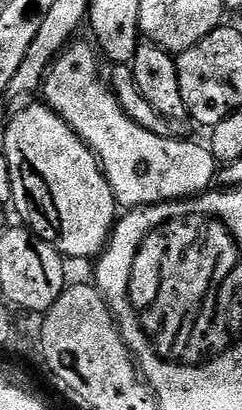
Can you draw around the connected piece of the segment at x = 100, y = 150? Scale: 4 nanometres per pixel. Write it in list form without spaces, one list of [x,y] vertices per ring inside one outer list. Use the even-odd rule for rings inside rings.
[[[72,42],[51,64],[41,95],[91,148],[113,189],[116,204],[123,209],[142,209],[204,194],[217,179],[217,160],[210,146],[157,137],[157,133],[141,129],[124,113],[110,82],[99,72],[96,48],[90,42],[79,42]]]

